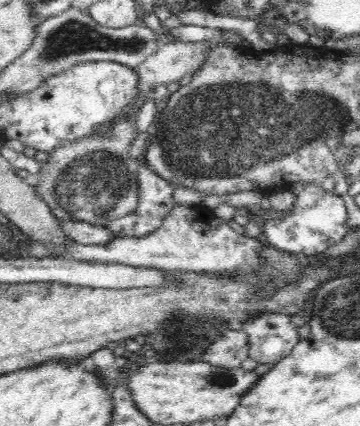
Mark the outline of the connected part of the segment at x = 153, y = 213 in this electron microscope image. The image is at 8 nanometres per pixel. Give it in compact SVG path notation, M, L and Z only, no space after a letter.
M142 165L137 176L137 209L125 217L109 221L105 226L116 237L151 235L163 223L163 217L167 217L169 211L178 205L173 198L173 190L171 182Z

